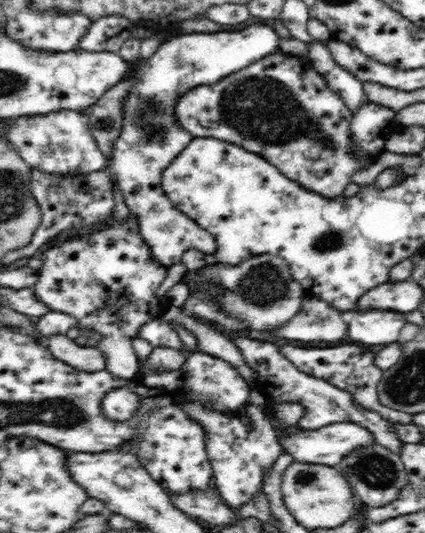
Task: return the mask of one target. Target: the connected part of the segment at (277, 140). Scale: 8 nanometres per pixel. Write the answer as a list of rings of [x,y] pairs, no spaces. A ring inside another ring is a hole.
[[[279,51],[264,56],[238,74],[232,73],[211,85],[190,90],[176,100],[173,114],[192,138],[212,137],[244,147],[270,161],[280,173],[300,183],[301,188],[325,198],[334,198],[343,195],[346,186],[352,182],[353,174],[362,166],[374,165],[380,154],[367,161],[360,161],[354,155],[350,134],[353,112],[329,85],[307,59]]]

